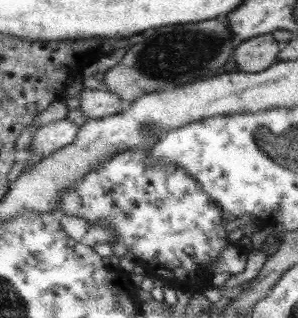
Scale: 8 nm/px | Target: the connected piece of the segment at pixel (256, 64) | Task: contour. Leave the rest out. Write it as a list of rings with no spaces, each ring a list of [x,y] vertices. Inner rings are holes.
[[[272,33],[254,36],[242,41],[235,49],[237,67],[246,72],[262,72],[276,63],[277,54],[282,49]]]

